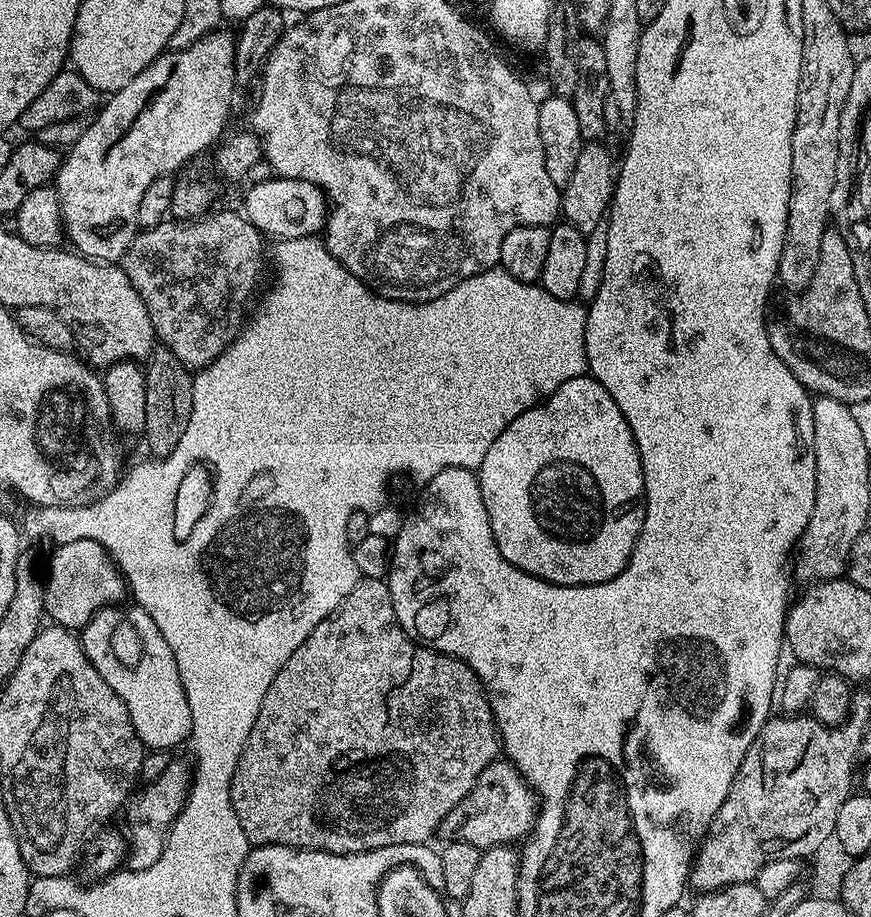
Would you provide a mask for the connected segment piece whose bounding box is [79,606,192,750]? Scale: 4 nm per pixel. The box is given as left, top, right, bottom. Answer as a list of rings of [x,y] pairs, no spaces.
[[[139,606],[124,607],[99,608],[79,633],[80,645],[94,670],[106,678],[106,686],[122,698],[145,749],[172,750],[175,744],[183,745],[187,741],[192,729],[190,702],[186,702],[178,662],[174,662],[174,654],[170,646],[166,646],[162,630],[154,626],[154,618]]]

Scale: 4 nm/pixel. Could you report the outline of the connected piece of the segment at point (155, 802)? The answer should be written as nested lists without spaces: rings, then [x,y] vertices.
[[[176,758],[169,759],[166,770],[162,770],[162,774],[158,774],[156,780],[147,781],[143,785],[145,788],[141,787],[126,805],[126,864],[133,872],[146,870],[146,866],[154,866],[154,862],[158,862],[158,854],[162,854],[168,832],[178,818],[188,797],[188,790],[192,787],[192,774],[189,765],[185,764]]]

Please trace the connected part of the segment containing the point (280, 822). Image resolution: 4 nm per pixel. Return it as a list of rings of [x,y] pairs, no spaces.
[[[362,578],[354,586],[354,590],[350,590],[350,594],[346,594],[346,598],[342,598],[340,605],[325,620],[318,622],[318,626],[314,626],[314,630],[310,630],[310,638],[306,638],[306,642],[302,642],[302,646],[298,646],[298,650],[294,650],[294,654],[290,654],[290,658],[286,658],[286,662],[282,666],[282,670],[278,670],[274,682],[270,682],[270,686],[266,690],[266,698],[262,698],[262,706],[258,710],[258,718],[254,718],[254,730],[250,730],[250,738],[246,738],[246,746],[242,750],[238,766],[234,770],[232,805],[234,806],[234,814],[238,814],[238,818],[242,822],[242,830],[248,836],[249,841],[256,846],[277,844],[278,846],[290,846],[291,848],[308,848],[311,852],[333,852],[339,856],[345,856],[355,852],[378,850],[382,846],[423,844],[431,841],[432,835],[434,837],[437,835],[440,824],[446,818],[446,814],[450,814],[450,810],[458,802],[462,802],[462,798],[476,785],[476,779],[480,777],[482,770],[486,770],[489,762],[497,759],[501,752],[500,734],[496,730],[496,719],[492,713],[492,707],[488,704],[488,698],[484,694],[484,685],[480,683],[480,679],[476,677],[474,670],[470,670],[470,666],[465,660],[458,660],[455,656],[448,656],[445,652],[435,652],[433,648],[417,646],[404,633],[398,618],[394,614],[394,602],[390,598],[390,590],[387,583],[384,580],[365,580]]]

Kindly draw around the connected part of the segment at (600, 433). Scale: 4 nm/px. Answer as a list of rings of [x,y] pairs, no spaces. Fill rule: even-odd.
[[[592,375],[562,382],[554,394],[518,414],[486,450],[478,475],[494,542],[518,570],[547,584],[575,586],[601,584],[628,565],[644,521],[644,467],[618,402]]]

